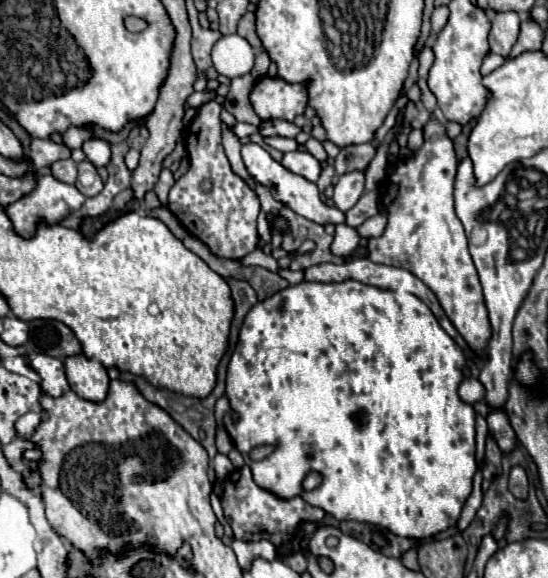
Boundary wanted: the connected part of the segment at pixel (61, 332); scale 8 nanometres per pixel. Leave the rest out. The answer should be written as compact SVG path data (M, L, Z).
M33 320L29 322L29 350L37 354L51 354L53 358L65 360L69 356L81 354L81 344L77 342L71 328L57 320Z

